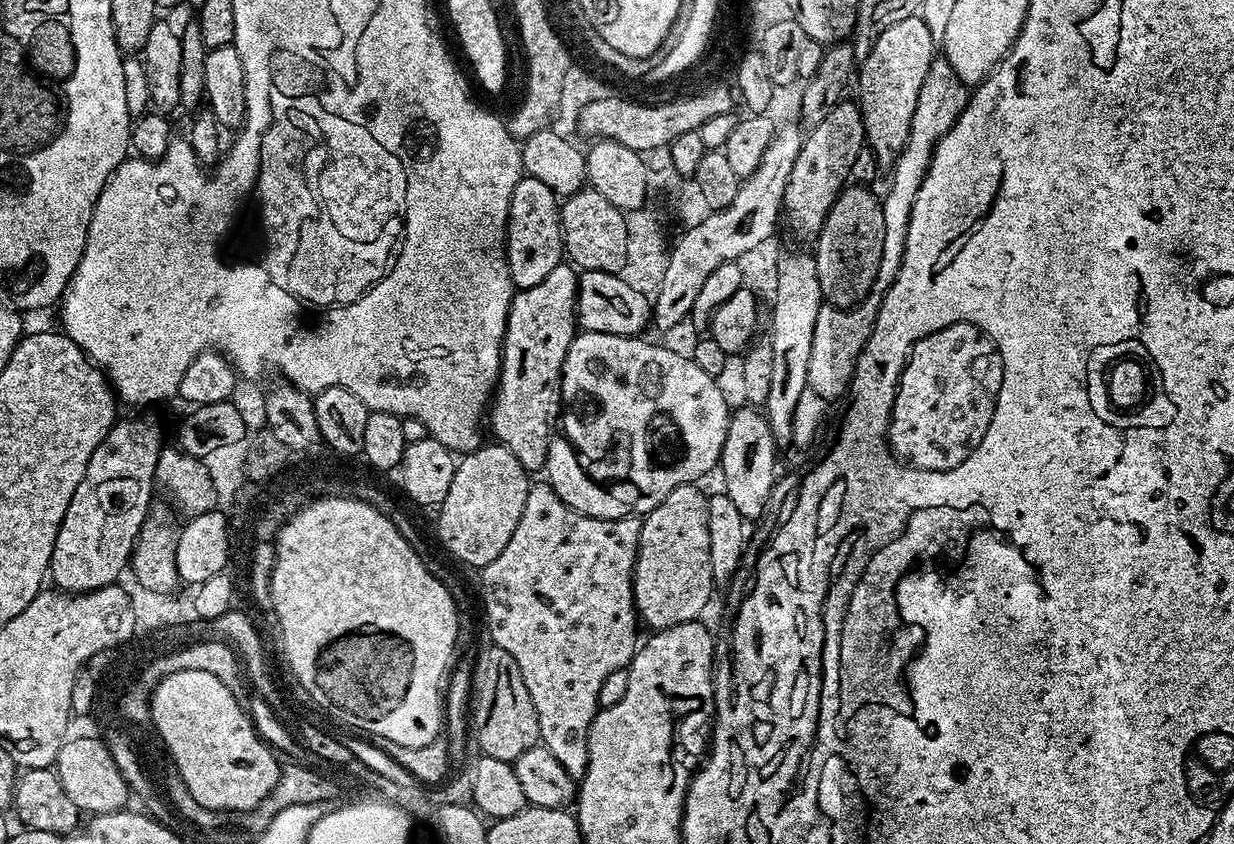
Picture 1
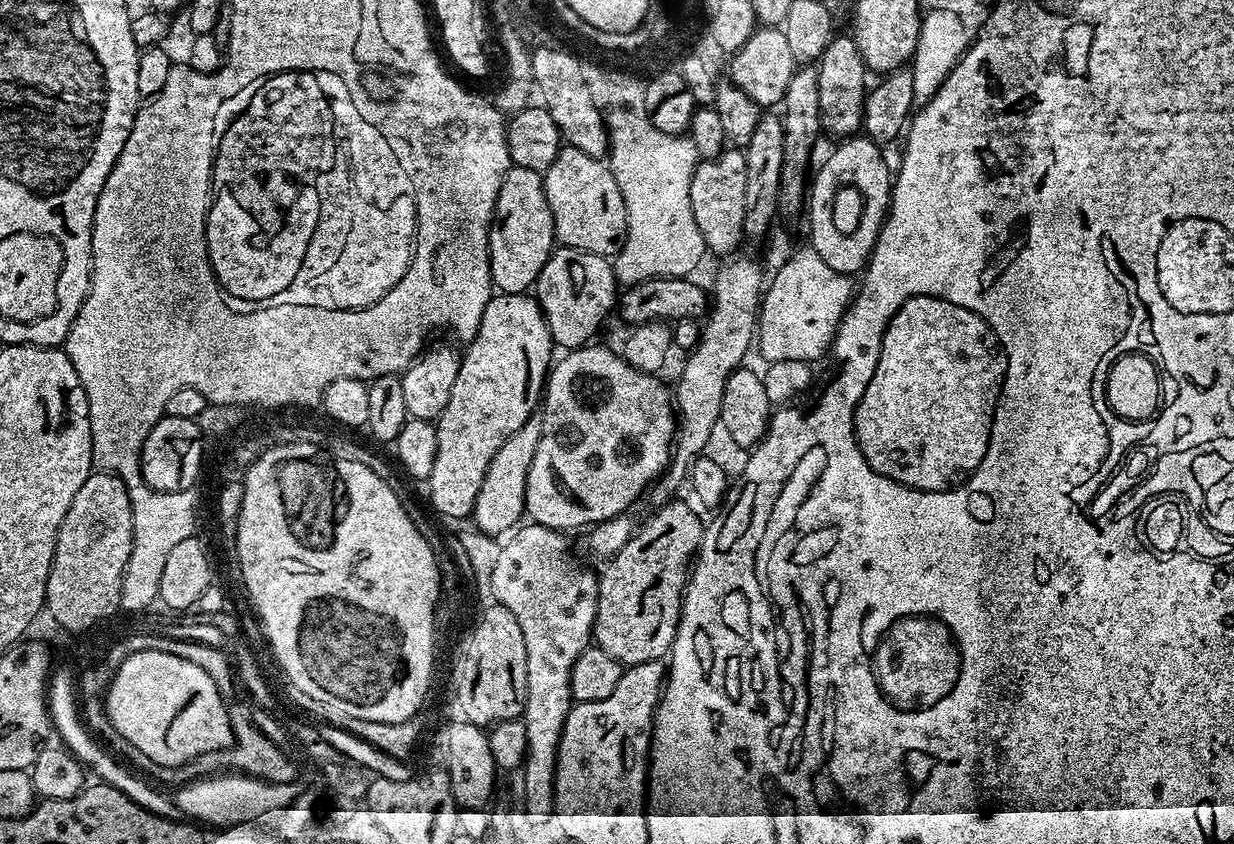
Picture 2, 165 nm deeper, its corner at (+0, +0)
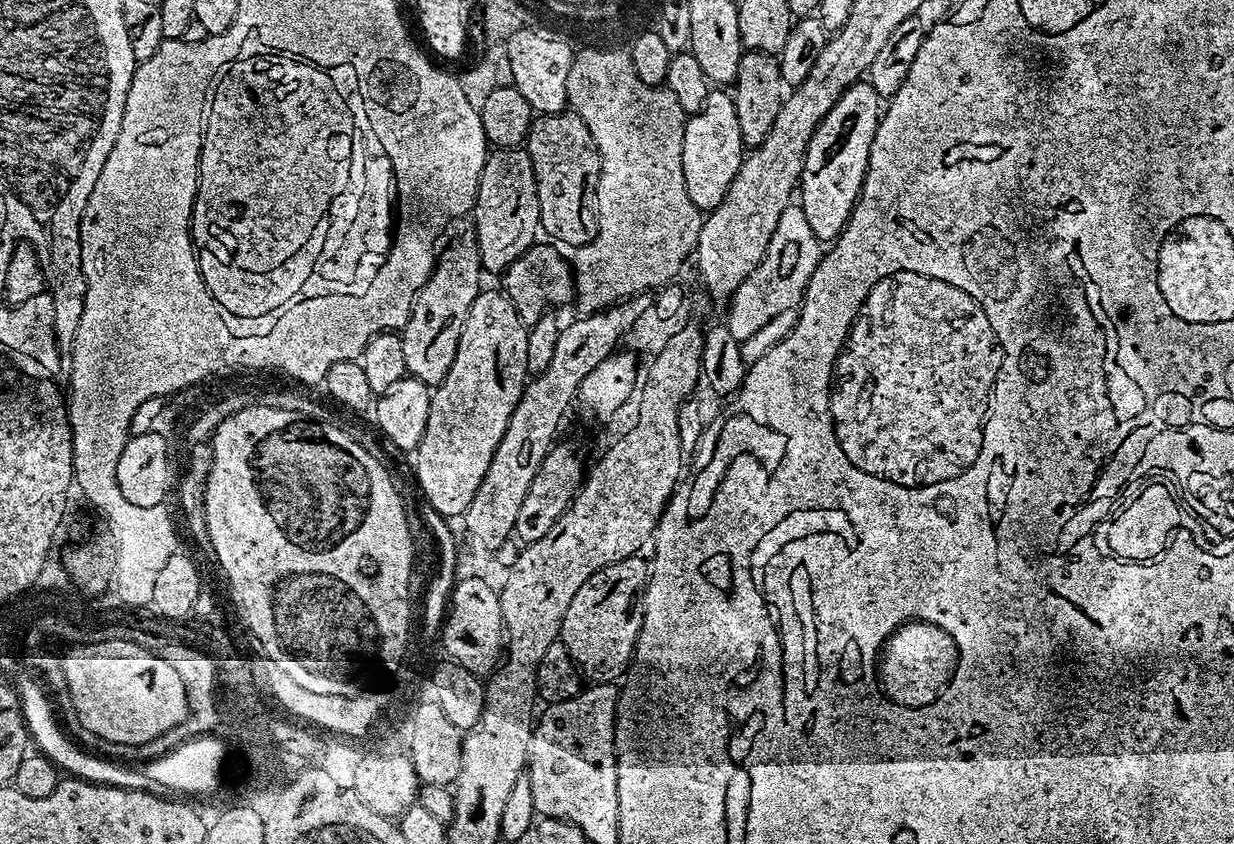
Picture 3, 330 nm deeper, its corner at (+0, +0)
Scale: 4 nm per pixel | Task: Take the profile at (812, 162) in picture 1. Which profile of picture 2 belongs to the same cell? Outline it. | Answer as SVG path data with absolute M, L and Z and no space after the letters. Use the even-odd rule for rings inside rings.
M840 34L833 35L832 40L829 41L824 53L821 54L818 61L818 106L820 107L820 127L825 133L829 132L832 136L840 136L836 138L848 138L861 127L864 114L864 98L866 95L864 75L866 75L864 59L860 56L856 41L848 34L844 34L844 36L840 36Z

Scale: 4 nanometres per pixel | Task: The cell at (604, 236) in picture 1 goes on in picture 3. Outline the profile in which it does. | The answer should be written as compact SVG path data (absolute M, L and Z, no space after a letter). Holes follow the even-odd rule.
M572 110L555 112L549 116L537 115L528 132L526 151L534 166L543 235L553 236L548 237L553 241L561 240L556 241L561 245L569 244L572 250L588 244L600 229L600 220L596 217L600 151L586 122L582 122L582 118Z

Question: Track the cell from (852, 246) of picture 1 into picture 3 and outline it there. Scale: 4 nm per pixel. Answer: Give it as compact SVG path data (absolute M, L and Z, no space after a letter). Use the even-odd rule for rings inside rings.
M857 82L840 96L840 101L828 111L826 118L812 135L798 185L798 206L806 214L806 222L810 222L810 230L814 230L816 239L821 242L835 241L848 225L852 211L856 209L856 201L860 198L868 173L872 139L880 125L881 115L882 97L874 90L874 86L870 82Z

